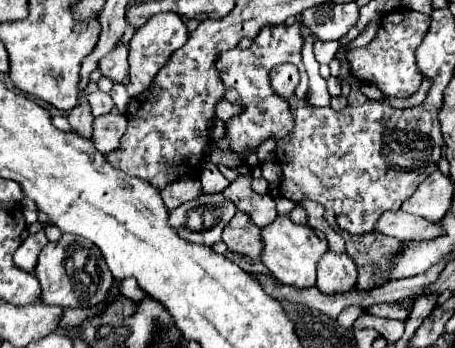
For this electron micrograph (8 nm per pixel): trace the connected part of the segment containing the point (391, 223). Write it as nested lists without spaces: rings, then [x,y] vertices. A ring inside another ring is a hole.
[[[390,211],[380,215],[374,229],[402,241],[404,237],[434,237],[434,233],[438,233],[438,223],[414,217],[410,213]]]

